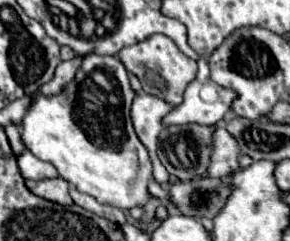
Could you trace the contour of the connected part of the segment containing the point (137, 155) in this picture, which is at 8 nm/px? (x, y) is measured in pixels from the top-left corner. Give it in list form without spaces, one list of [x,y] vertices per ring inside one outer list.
[[[88,54],[84,56],[84,64],[80,66],[76,78],[62,90],[60,96],[34,98],[34,104],[30,106],[30,110],[22,120],[22,142],[34,156],[54,164],[58,174],[66,182],[76,186],[80,192],[90,194],[100,204],[108,204],[120,210],[130,210],[132,206],[144,206],[150,198],[148,182],[152,180],[152,162],[146,146],[136,138],[130,120],[132,98],[134,90],[128,82],[128,72],[124,64],[116,56]]]

